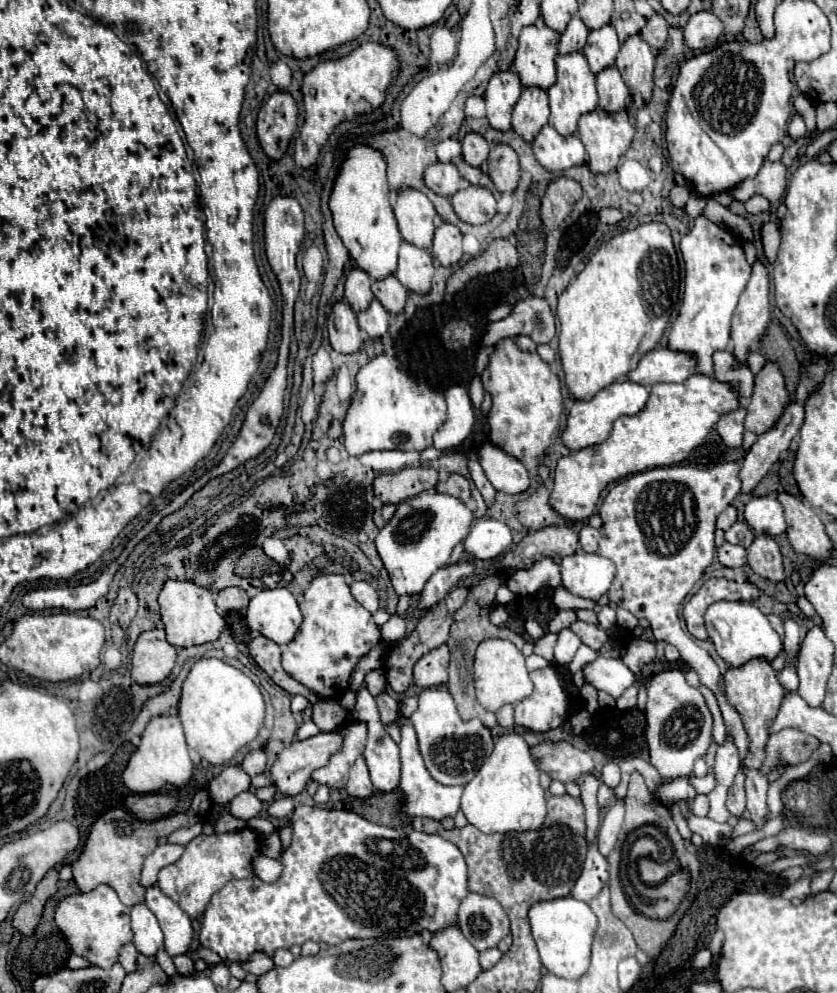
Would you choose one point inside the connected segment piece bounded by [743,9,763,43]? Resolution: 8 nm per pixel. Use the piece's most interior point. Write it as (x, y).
(751, 32)

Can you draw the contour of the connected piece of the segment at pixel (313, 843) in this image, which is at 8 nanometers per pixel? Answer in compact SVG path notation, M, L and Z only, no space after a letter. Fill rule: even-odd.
M297 807L293 817L293 841L287 849L283 849L278 838L278 833L272 833L264 839L262 853L270 858L277 859L283 865L283 873L275 883L263 883L257 877L249 879L233 879L229 881L223 889L213 893L209 905L205 907L205 913L201 917L201 931L199 931L199 943L211 951L215 951L219 957L235 959L235 961L249 961L253 953L265 953L269 957L275 955L277 949L289 949L293 945L303 945L305 941L317 941L317 943L327 943L327 945L339 945L345 939L367 939L367 937L387 937L395 933L395 937L411 937L415 933L421 933L423 929L435 933L447 925L453 925L457 921L457 907L461 899L467 895L467 865L461 855L461 851L441 835L425 835L407 827L401 829L391 829L383 825L369 823L367 819L359 817L357 813L345 810L319 809L319 807ZM373 849L391 849L389 855L377 853Z

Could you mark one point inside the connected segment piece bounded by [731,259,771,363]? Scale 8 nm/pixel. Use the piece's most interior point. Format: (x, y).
(749, 324)

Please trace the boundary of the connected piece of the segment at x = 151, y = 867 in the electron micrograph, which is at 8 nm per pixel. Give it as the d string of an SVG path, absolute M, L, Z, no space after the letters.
M163 843L159 845L147 859L141 871L141 885L143 887L151 887L157 883L157 875L165 865L175 863L183 853L181 845L171 845L171 843Z

